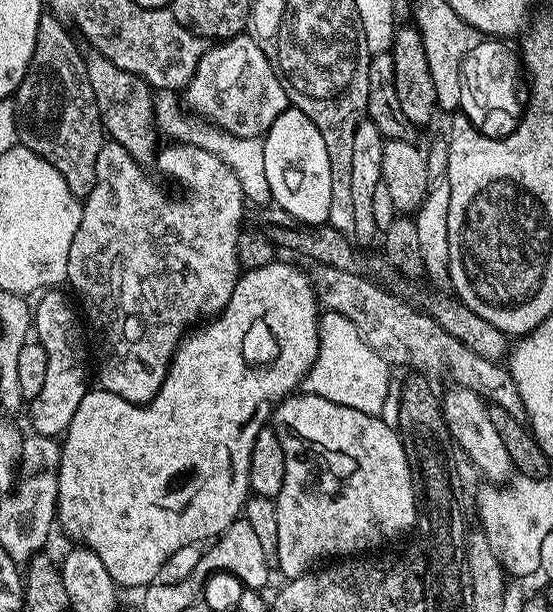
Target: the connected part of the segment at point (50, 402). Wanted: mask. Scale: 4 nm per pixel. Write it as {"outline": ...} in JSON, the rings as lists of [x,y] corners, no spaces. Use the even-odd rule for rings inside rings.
{"outline":[[[53,287],[39,294],[40,302],[34,305],[34,335],[43,350],[46,351],[46,380],[42,385],[41,391],[29,402],[31,430],[40,435],[47,437],[58,437],[66,433],[69,423],[74,417],[74,413],[78,409],[78,404],[82,401],[85,394],[88,392],[86,386],[86,369],[82,363],[88,352],[88,343],[86,340],[85,328],[81,325],[68,325],[68,305],[64,302],[64,297],[60,294],[59,288]]]}

